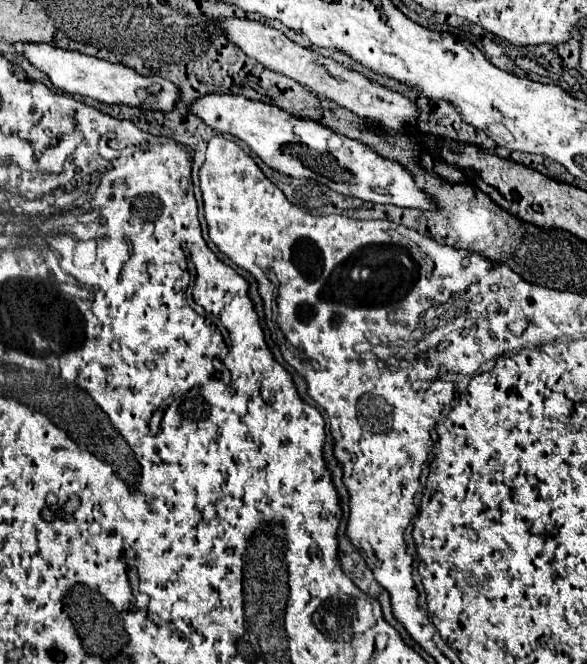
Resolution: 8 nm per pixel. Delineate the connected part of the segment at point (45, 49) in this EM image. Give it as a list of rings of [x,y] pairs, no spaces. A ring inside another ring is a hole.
[[[23,42],[21,44],[21,54],[25,56],[25,60],[37,68],[39,72],[47,74],[49,80],[53,82],[55,88],[69,92],[69,94],[79,94],[85,98],[93,98],[99,102],[107,102],[107,104],[131,104],[131,106],[139,106],[139,90],[147,90],[151,86],[161,86],[161,90],[155,96],[149,96],[147,106],[155,108],[155,110],[171,110],[175,100],[179,98],[179,90],[175,84],[171,84],[169,80],[163,80],[159,76],[141,76],[135,70],[123,66],[123,64],[111,64],[105,60],[99,60],[95,56],[87,56],[81,52],[73,52],[73,50],[63,50],[51,44],[37,44],[37,42]]]

